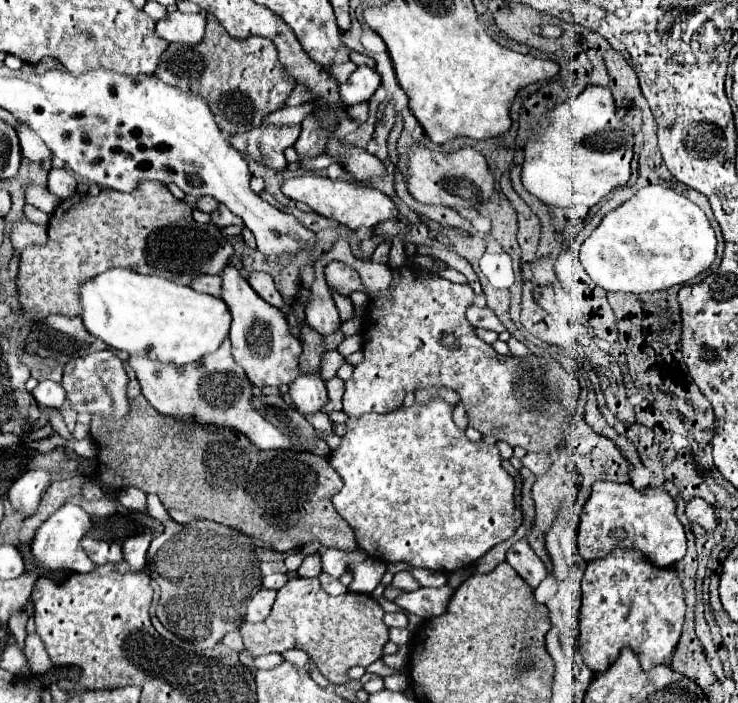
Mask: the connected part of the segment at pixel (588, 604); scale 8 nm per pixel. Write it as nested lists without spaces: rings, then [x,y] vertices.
[[[620,544],[606,558],[590,560],[582,578],[580,654],[592,672],[608,670],[626,646],[638,654],[642,668],[670,662],[684,612],[684,588],[676,570],[654,566],[642,552]]]

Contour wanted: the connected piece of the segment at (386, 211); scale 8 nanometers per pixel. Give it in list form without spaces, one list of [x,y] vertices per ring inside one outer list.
[[[300,176],[300,178],[286,180],[282,184],[282,192],[292,200],[300,200],[300,202],[308,204],[314,212],[318,212],[326,218],[338,220],[340,224],[348,226],[350,230],[356,230],[360,226],[374,228],[378,222],[398,216],[394,202],[386,194],[382,194],[380,190],[374,190],[370,186],[358,186],[358,184],[352,184],[346,180],[330,180],[324,176]]]

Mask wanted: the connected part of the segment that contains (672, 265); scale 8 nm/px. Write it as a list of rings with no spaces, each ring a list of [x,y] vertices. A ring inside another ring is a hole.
[[[646,186],[638,190],[628,202],[608,212],[600,226],[584,240],[580,250],[580,262],[588,276],[606,292],[658,292],[676,284],[686,284],[704,270],[716,258],[716,236],[706,214],[690,202],[686,196],[666,186]]]

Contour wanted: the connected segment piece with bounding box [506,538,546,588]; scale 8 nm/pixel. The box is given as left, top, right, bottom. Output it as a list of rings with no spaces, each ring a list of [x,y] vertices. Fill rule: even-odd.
[[[522,538],[518,540],[506,554],[506,562],[518,572],[518,576],[530,586],[538,588],[540,582],[546,578],[544,562],[536,556],[536,552],[528,546],[528,542]]]

